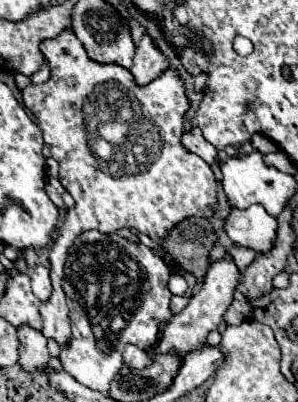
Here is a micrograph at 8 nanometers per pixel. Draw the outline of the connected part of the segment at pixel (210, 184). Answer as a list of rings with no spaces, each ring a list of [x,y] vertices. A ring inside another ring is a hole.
[[[71,28],[63,30],[53,40],[41,42],[41,52],[49,62],[51,78],[43,84],[29,84],[23,90],[23,106],[37,118],[45,144],[49,146],[51,156],[59,162],[59,180],[73,196],[75,206],[67,210],[59,234],[55,234],[55,240],[51,242],[49,262],[53,294],[49,302],[39,306],[39,310],[43,320],[41,332],[65,346],[71,338],[71,330],[67,318],[69,310],[63,294],[63,264],[67,258],[67,248],[73,244],[73,240],[85,230],[111,234],[119,228],[137,228],[151,240],[165,238],[167,230],[185,218],[213,216],[217,210],[217,180],[207,162],[195,154],[189,154],[181,146],[183,116],[189,108],[189,100],[185,96],[183,82],[175,72],[165,70],[151,84],[137,86],[129,70],[117,64],[97,64],[89,60],[85,48]],[[97,110],[111,110],[111,116],[121,116],[121,110],[127,110],[129,114],[133,114],[131,110],[139,110],[139,126],[131,128],[131,134],[137,136],[137,142],[131,142],[131,148],[127,150],[115,150],[109,160],[101,160],[97,152],[99,140],[103,140],[99,134],[101,122],[97,120],[101,116]]]

